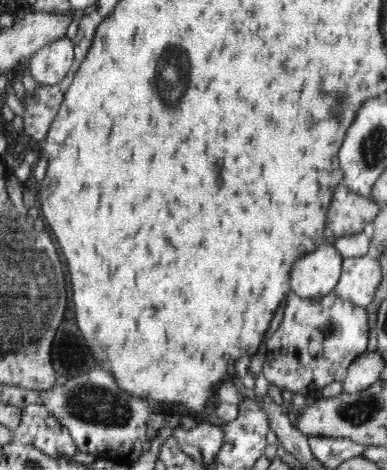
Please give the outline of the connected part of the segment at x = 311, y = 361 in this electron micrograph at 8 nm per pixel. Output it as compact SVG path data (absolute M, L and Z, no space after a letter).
M290 291L285 298L282 320L276 331L265 339L266 361L263 363L264 377L278 389L286 389L290 393L307 395L320 389L322 391L329 383L343 381L347 375L349 365L362 353L368 351L370 343L368 314L365 308L344 300L337 294L330 292L316 301L313 298L299 296Z

